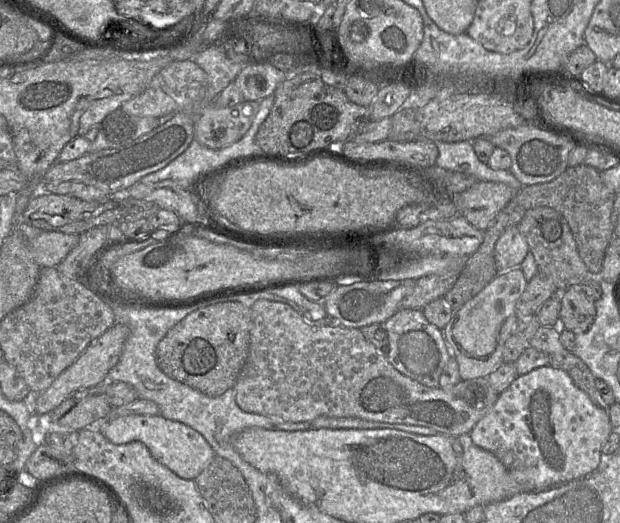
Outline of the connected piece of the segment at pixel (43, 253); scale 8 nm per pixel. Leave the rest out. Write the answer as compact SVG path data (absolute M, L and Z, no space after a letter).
M43 231L28 241L35 262L41 267L57 267L78 244L80 234Z

